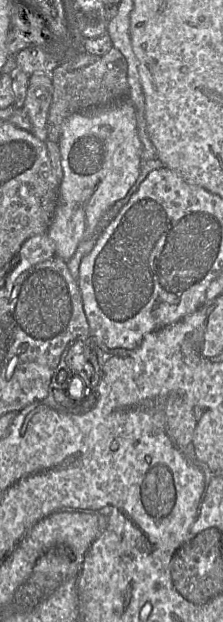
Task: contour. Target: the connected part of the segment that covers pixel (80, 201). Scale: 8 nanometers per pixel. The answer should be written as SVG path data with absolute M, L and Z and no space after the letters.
M127 98L90 112L74 113L63 123L58 143L63 178L47 233L54 242L55 255L68 261L78 245L94 234L104 212L127 195L140 174L142 146L135 108Z

